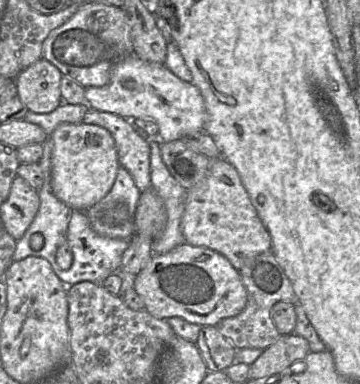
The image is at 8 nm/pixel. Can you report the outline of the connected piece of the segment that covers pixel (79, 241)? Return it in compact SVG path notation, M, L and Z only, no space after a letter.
M79 210L71 212L67 241L73 253L73 263L68 270L56 269L59 273L58 278L66 286L72 286L84 281L103 283L109 275L120 270L123 253L130 242L130 240L108 238L97 234L91 226L87 213Z

